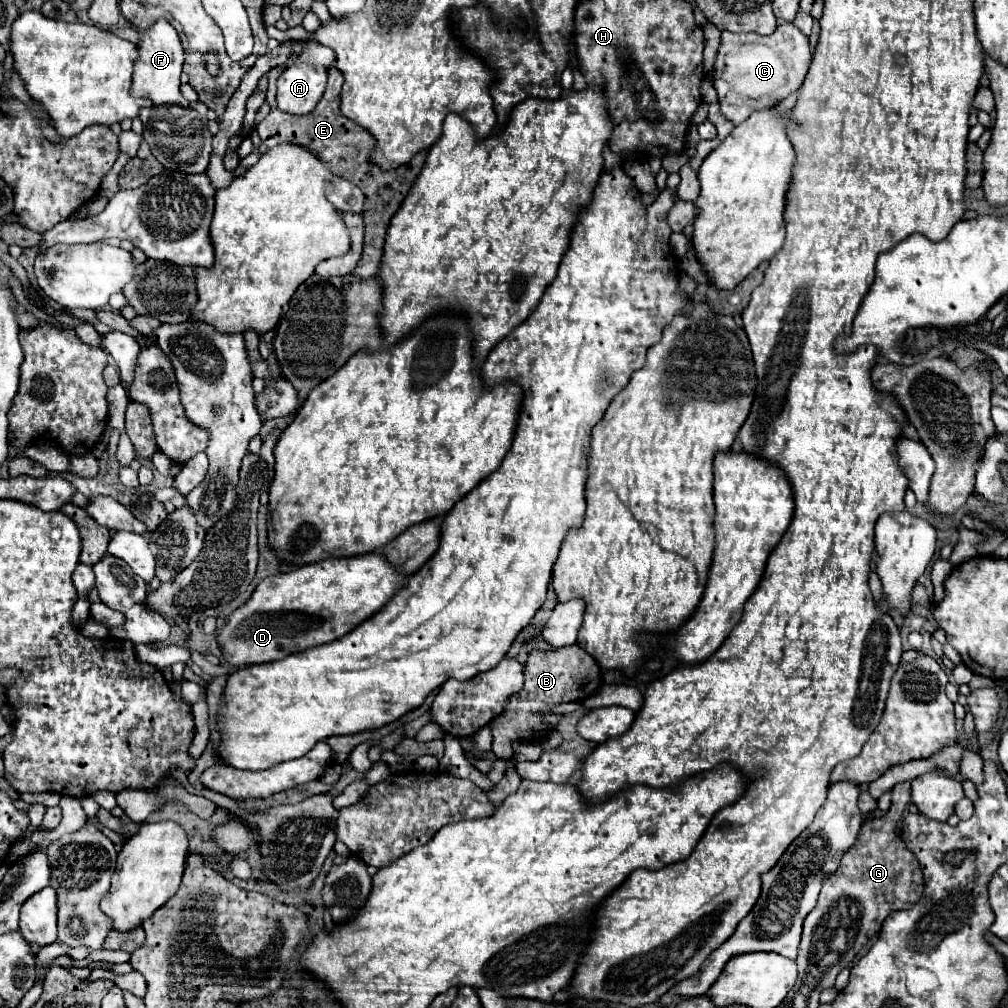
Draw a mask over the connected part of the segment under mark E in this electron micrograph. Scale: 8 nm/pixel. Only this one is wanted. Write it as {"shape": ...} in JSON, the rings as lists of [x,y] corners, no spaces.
{"shape":[[[331,67],[329,69],[327,91],[325,91],[323,99],[319,101],[319,105],[309,115],[297,117],[297,115],[281,111],[281,109],[271,109],[267,119],[263,123],[259,123],[257,133],[259,133],[259,137],[263,139],[263,143],[267,147],[275,147],[279,143],[295,143],[295,145],[305,147],[307,151],[317,155],[327,165],[329,171],[333,171],[339,177],[347,177],[349,181],[353,181],[365,193],[363,255],[361,255],[357,267],[351,271],[353,277],[357,277],[359,281],[365,281],[365,279],[375,277],[377,271],[379,271],[381,249],[383,249],[383,243],[385,243],[385,233],[387,233],[387,227],[389,227],[389,219],[395,215],[395,211],[399,209],[399,205],[407,197],[413,181],[417,179],[417,175],[419,175],[419,171],[425,163],[427,151],[417,153],[409,163],[405,163],[403,167],[397,167],[393,171],[381,171],[377,165],[373,165],[369,161],[369,153],[373,151],[373,145],[375,145],[371,133],[361,129],[355,121],[343,117],[341,111],[339,111],[341,85],[343,85],[343,75],[335,67]]]}

